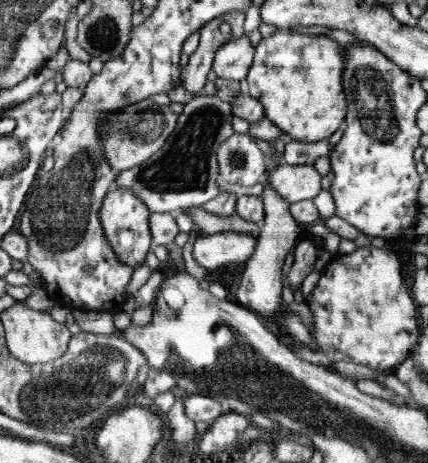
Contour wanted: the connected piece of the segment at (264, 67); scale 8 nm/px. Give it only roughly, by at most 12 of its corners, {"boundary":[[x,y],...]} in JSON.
{"boundary":[[279,29],[249,95],[288,140],[319,142],[347,114],[345,48]]}

